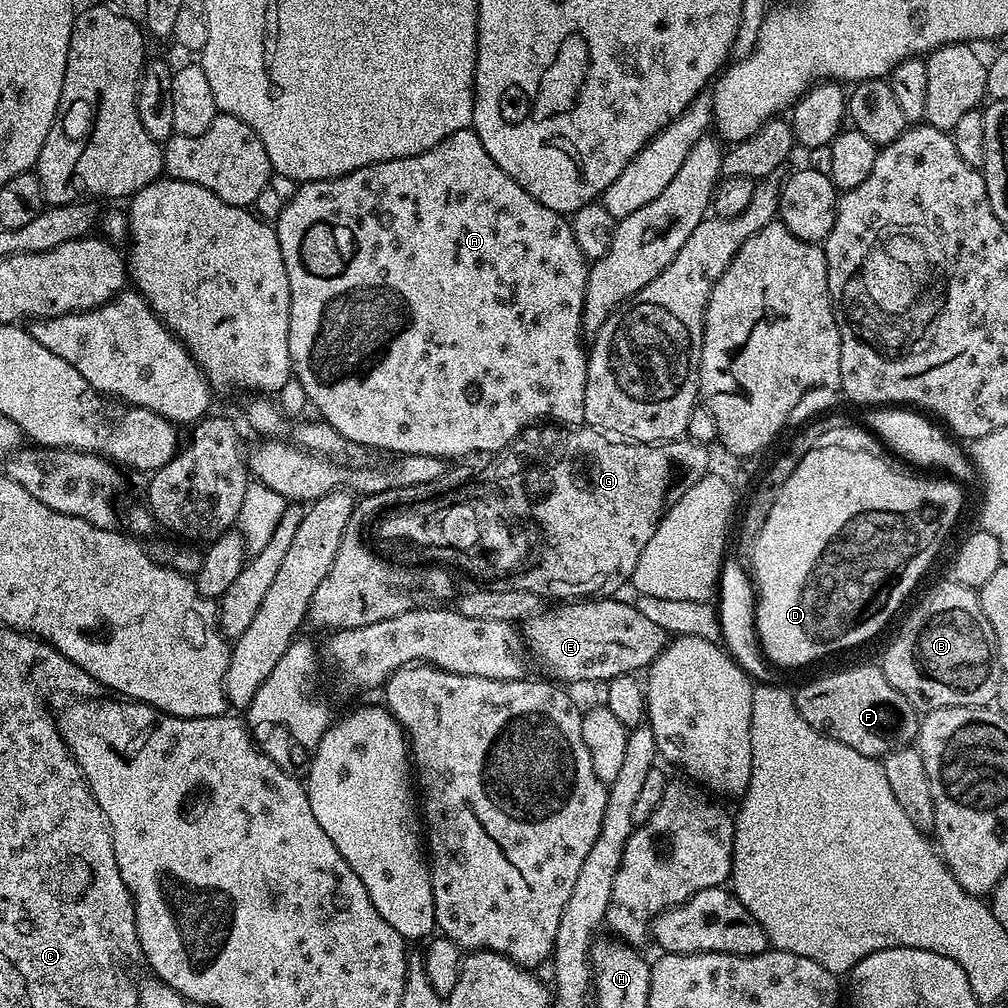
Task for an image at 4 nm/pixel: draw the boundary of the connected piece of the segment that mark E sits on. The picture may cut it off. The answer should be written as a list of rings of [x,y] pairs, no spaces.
[[[585,598],[575,602],[564,602],[559,606],[552,606],[556,608],[550,609],[549,612],[547,612],[547,610],[541,610],[537,612],[535,616],[529,618],[529,620],[523,621],[522,635],[524,638],[524,643],[530,649],[531,655],[535,657],[535,659],[537,656],[537,658],[540,659],[541,662],[544,663],[545,666],[557,676],[553,677],[560,682],[569,680],[569,682],[572,684],[580,684],[583,682],[583,680],[586,680],[586,682],[593,682],[596,680],[610,681],[614,678],[618,678],[619,676],[627,676],[629,674],[639,673],[641,670],[647,669],[649,666],[651,666],[656,661],[658,656],[662,654],[664,648],[668,645],[670,635],[669,632],[659,627],[657,623],[650,622],[645,615],[640,614],[636,609],[635,603],[628,601],[627,604],[627,602],[624,600],[616,599],[620,598]]]

